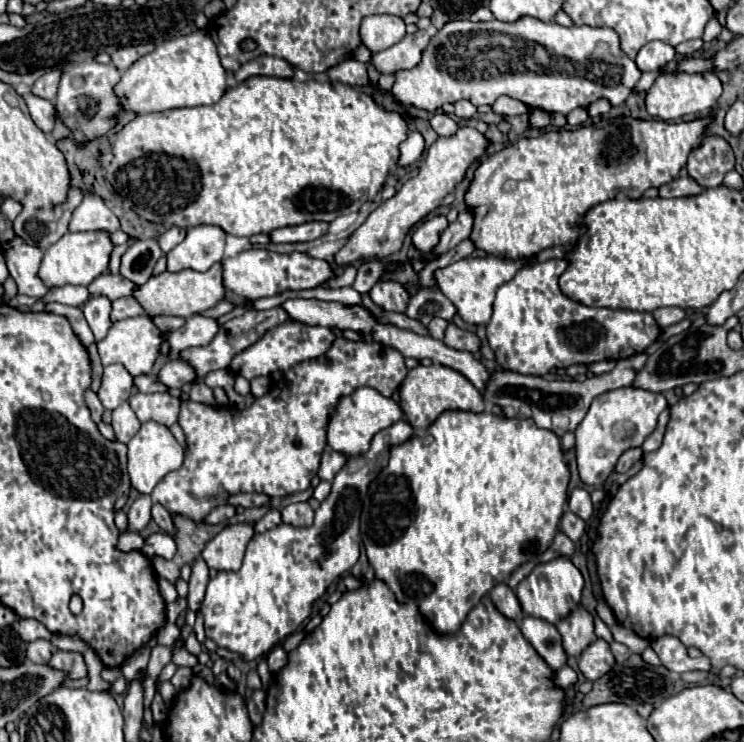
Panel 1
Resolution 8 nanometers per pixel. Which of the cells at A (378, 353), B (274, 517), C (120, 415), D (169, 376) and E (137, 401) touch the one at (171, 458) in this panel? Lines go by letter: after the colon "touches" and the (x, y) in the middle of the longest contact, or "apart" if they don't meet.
A: touches (170, 471)
B: apart
C: touches (134, 434)
D: apart
E: touches (156, 423)

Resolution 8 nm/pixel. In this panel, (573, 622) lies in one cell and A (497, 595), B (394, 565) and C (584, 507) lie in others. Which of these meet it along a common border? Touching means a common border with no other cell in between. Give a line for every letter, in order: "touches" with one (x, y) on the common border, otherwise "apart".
A: apart
B: apart
C: apart

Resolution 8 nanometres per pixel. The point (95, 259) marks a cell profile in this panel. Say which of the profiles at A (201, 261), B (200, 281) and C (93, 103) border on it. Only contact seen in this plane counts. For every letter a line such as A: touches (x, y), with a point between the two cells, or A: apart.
A: apart
B: apart
C: apart

